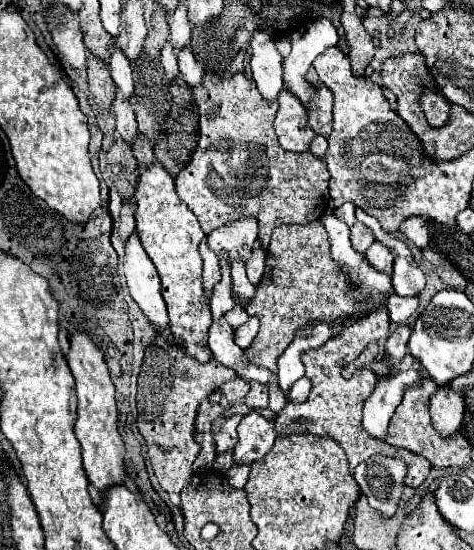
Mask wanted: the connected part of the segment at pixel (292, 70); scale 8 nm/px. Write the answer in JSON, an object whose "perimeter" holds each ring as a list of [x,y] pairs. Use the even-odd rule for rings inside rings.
{"perimeter":[[[316,19],[304,35],[292,33],[292,51],[284,59],[284,87],[308,109],[316,97],[316,85],[308,79],[314,59],[338,43],[336,27],[328,19]]]}

